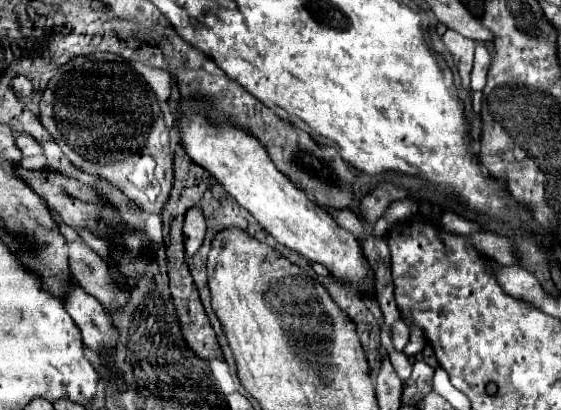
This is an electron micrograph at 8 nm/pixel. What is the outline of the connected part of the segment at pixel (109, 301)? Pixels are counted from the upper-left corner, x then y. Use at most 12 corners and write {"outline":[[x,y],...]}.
{"outline":[[69,244],[77,284],[111,314],[129,292],[89,246]]}

